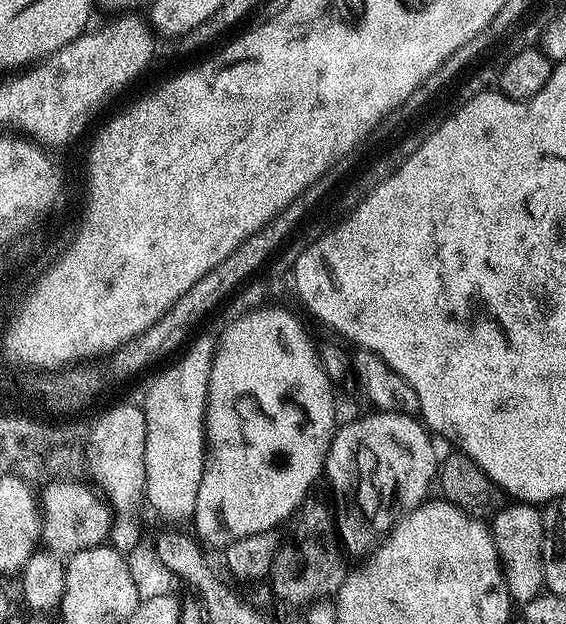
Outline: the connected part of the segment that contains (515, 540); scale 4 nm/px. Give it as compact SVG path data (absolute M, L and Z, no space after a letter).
M513 502L506 505L499 513L492 516L490 530L498 549L500 563L504 566L504 577L508 581L508 591L512 594L512 602L523 605L534 601L545 590L544 586L544 537L546 534L546 519L540 516L541 508L530 503Z

